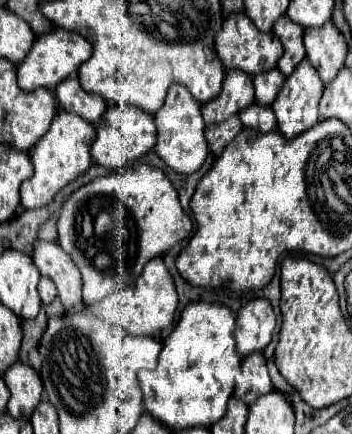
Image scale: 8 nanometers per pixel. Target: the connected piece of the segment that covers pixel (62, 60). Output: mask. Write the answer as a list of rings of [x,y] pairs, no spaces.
[[[55,28],[53,32],[47,32],[45,36],[39,36],[29,52],[29,56],[17,66],[17,80],[19,88],[25,92],[37,90],[37,88],[55,88],[61,80],[69,78],[73,72],[79,70],[79,66],[89,60],[93,48],[91,44],[79,36],[77,32],[69,32],[63,28]]]

